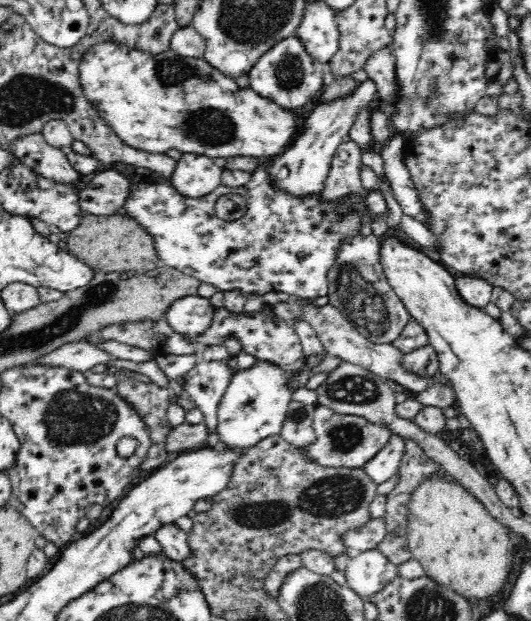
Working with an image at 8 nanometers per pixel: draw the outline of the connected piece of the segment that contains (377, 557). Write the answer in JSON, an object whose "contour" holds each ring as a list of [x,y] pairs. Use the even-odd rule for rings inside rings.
{"contour":[[[378,549],[353,553],[344,572],[347,585],[362,598],[382,590],[399,575],[397,565]]]}

